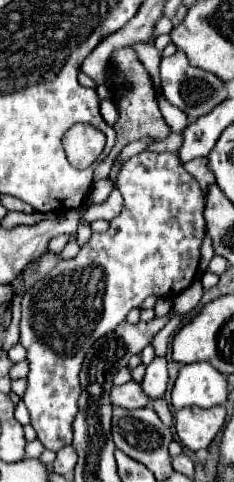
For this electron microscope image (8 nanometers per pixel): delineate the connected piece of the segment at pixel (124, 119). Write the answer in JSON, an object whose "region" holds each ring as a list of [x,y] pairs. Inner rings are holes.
{"region":[[[132,48],[116,50],[110,58],[110,66],[114,66],[114,70],[118,70],[118,78],[114,78],[114,82],[112,82],[112,90],[114,90],[114,98],[116,98],[116,110],[118,110],[118,120],[114,124],[114,130],[116,130],[118,138],[116,138],[116,146],[110,150],[106,160],[102,160],[98,164],[98,168],[94,170],[94,182],[104,180],[108,176],[110,166],[114,164],[114,158],[118,156],[118,152],[128,142],[138,140],[138,138],[152,138],[154,142],[158,142],[158,140],[164,140],[172,132],[170,126],[166,126],[166,122],[164,122],[164,118],[158,110],[156,90],[152,86],[152,80],[148,78],[142,62],[138,62],[138,56],[134,54],[134,50]],[[138,106],[142,106],[142,108],[138,108]]]}

